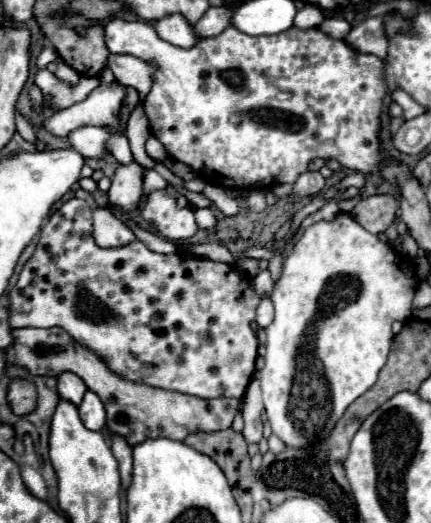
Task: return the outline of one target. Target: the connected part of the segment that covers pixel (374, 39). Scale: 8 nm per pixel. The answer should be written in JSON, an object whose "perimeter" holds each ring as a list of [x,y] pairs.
{"perimeter":[[[368,17],[354,25],[354,29],[346,35],[346,43],[354,47],[360,53],[372,53],[386,61],[388,41],[384,39],[382,31],[382,19],[380,17]]]}

